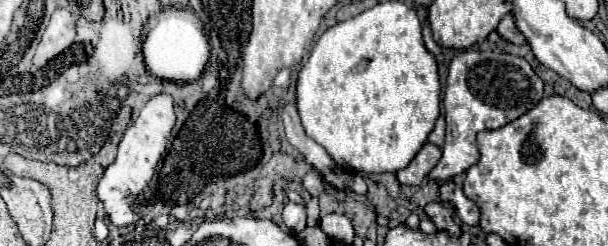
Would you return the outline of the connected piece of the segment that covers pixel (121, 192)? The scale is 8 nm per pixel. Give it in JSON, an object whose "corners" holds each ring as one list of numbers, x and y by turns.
{"corners":[[156,94,152,96,146,106,140,110,138,118,128,126,124,132,122,142,118,144,118,158,104,170,104,176,96,188,98,200,104,202,106,214,110,222,118,228,136,222,140,216,132,212,132,198,142,192,142,186,148,186,150,178,156,172,156,164,166,150,170,132,176,124,174,102,170,94]]}

